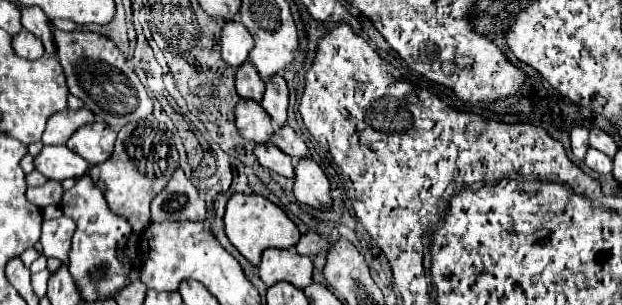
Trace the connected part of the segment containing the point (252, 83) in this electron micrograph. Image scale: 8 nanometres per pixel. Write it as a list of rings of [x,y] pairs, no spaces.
[[[247,61],[237,69],[237,93],[241,99],[261,101],[265,93],[265,81],[255,73],[255,67]]]

